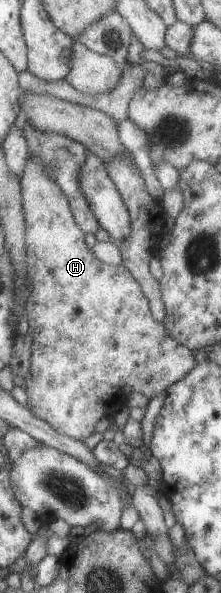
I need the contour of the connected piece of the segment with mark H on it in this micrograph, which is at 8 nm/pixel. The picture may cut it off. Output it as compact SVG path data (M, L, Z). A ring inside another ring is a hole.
M29 156L24 164L24 170L20 177L19 186L21 189L22 198L22 212L24 218L24 242L26 254L26 273L28 288L30 288L30 296L26 300L24 306L23 326L27 328L28 334L32 336L31 360L30 368L26 372L24 379L24 391L27 393L27 410L30 410L36 418L46 422L57 434L62 434L70 438L83 441L90 434L94 433L94 426L103 417L113 417L124 406L128 394L130 392L137 392L142 394L146 399L152 399L158 396L160 392L164 392L174 382L184 378L194 366L194 353L190 350L180 346L168 336L168 332L164 330L162 322L157 322L152 318L149 310L148 300L144 297L140 290L140 286L136 280L128 273L124 266L111 266L100 263L100 260L94 256L92 250L86 246L84 242L84 233L76 225L71 214L68 200L60 191L60 188L50 180L49 167L45 163L46 159L36 158L36 156Z

